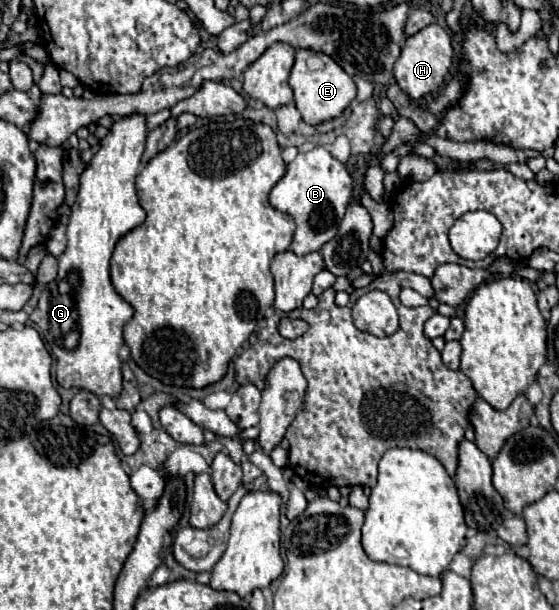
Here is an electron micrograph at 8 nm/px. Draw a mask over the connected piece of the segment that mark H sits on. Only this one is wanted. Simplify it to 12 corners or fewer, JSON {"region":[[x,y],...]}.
{"region":[[449,34],[407,38],[395,80],[411,100],[437,92],[453,66]]}

